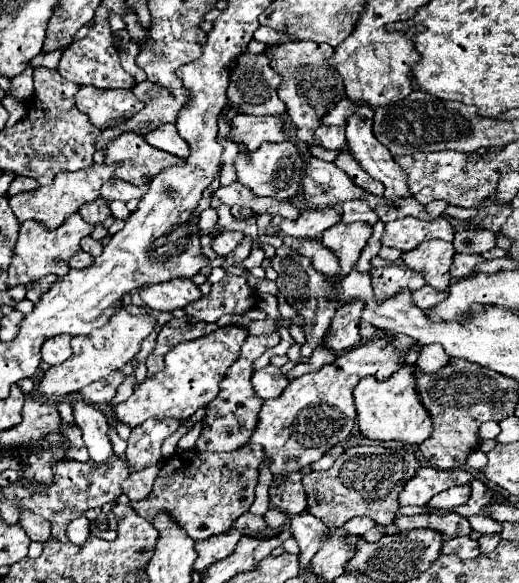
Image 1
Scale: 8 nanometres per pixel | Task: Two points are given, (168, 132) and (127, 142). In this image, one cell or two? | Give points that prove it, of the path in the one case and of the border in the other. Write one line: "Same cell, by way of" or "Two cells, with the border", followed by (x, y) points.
Two cells, with the border (143, 136), (148, 145), (183, 159)

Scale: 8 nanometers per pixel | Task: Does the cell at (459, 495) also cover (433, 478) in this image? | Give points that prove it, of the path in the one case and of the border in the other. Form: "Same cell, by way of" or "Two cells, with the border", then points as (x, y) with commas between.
Two cells, with the border (428, 507), (429, 502), (435, 496), (438, 496), (440, 493), (442, 493), (442, 491), (447, 491), (448, 489), (451, 489), (455, 486), (470, 484)

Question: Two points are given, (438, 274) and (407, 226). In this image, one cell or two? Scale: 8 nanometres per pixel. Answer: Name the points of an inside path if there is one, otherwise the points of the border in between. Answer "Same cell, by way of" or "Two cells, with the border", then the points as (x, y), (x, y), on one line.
Two cells, with the border (403, 252), (413, 251), (414, 249), (417, 249), (418, 245), (421, 245), (424, 241), (442, 240), (445, 242), (453, 242)

